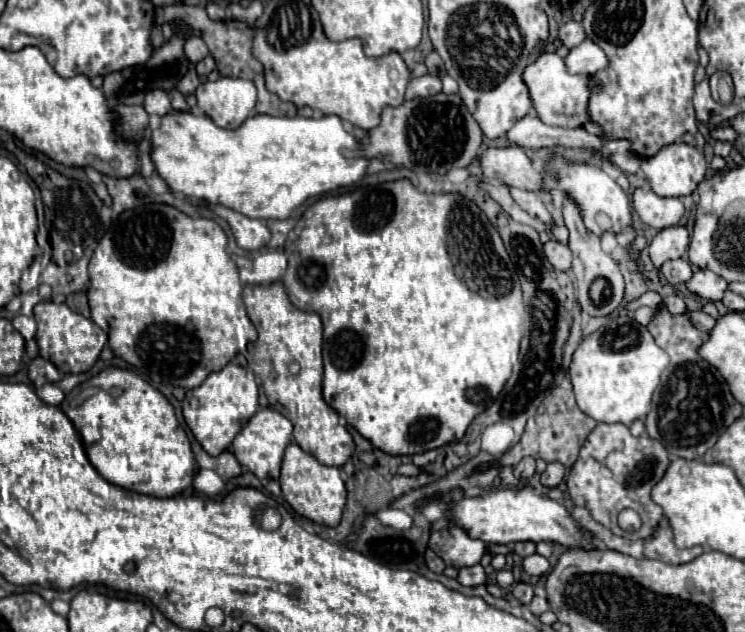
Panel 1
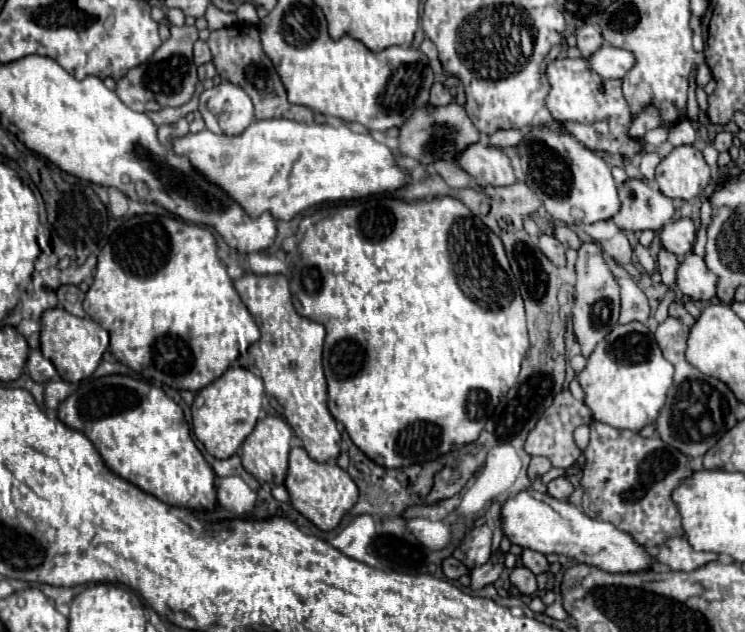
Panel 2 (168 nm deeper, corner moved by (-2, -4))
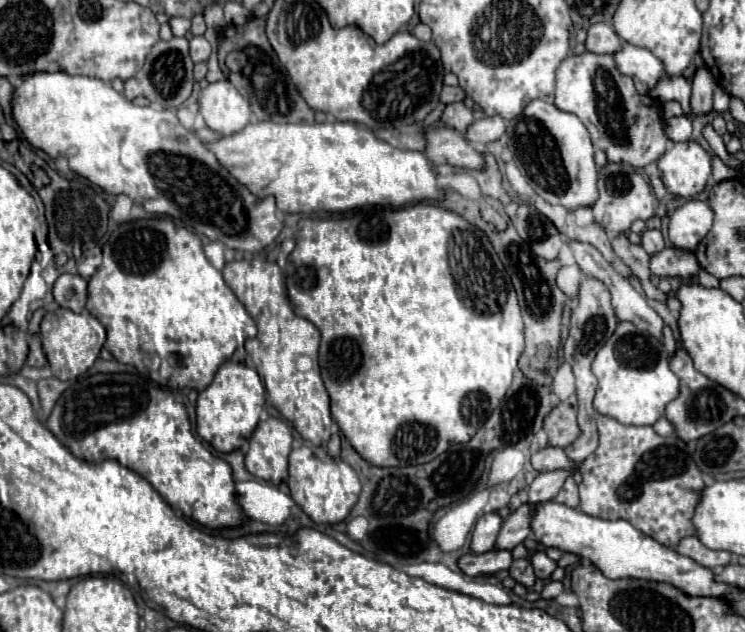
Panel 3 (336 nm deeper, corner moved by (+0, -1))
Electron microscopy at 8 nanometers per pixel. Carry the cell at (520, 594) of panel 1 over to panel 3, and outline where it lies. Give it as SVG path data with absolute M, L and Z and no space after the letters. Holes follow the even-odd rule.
M517 559L517 561L513 561L513 565L509 567L509 573L511 573L511 577L517 583L523 583L529 589L535 583L535 573L533 573L533 567L531 567L529 559Z

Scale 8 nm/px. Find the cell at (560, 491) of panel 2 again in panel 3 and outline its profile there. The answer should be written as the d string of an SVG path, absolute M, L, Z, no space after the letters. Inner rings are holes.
M571 475L567 477L567 481L565 481L563 489L559 491L559 495L555 497L555 501L563 503L563 505L567 505L571 509L577 509L577 505L579 505L579 491L577 491L577 483L573 481Z

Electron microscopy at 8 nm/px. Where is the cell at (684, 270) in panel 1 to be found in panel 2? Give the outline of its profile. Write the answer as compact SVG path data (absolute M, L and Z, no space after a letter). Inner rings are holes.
M659 250L657 268L659 268L659 274L661 274L661 278L663 278L663 284L665 284L665 286L673 286L675 280L677 280L677 268L679 268L677 256L673 256L671 252Z

